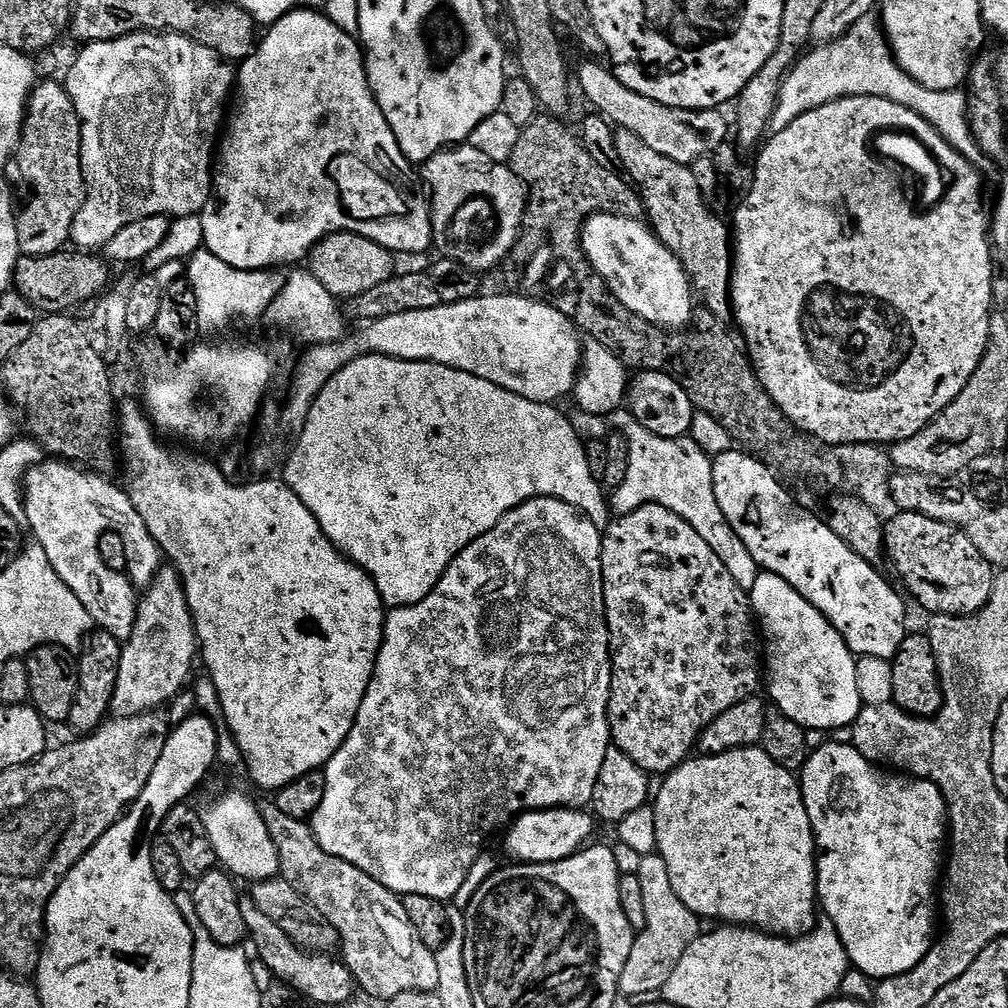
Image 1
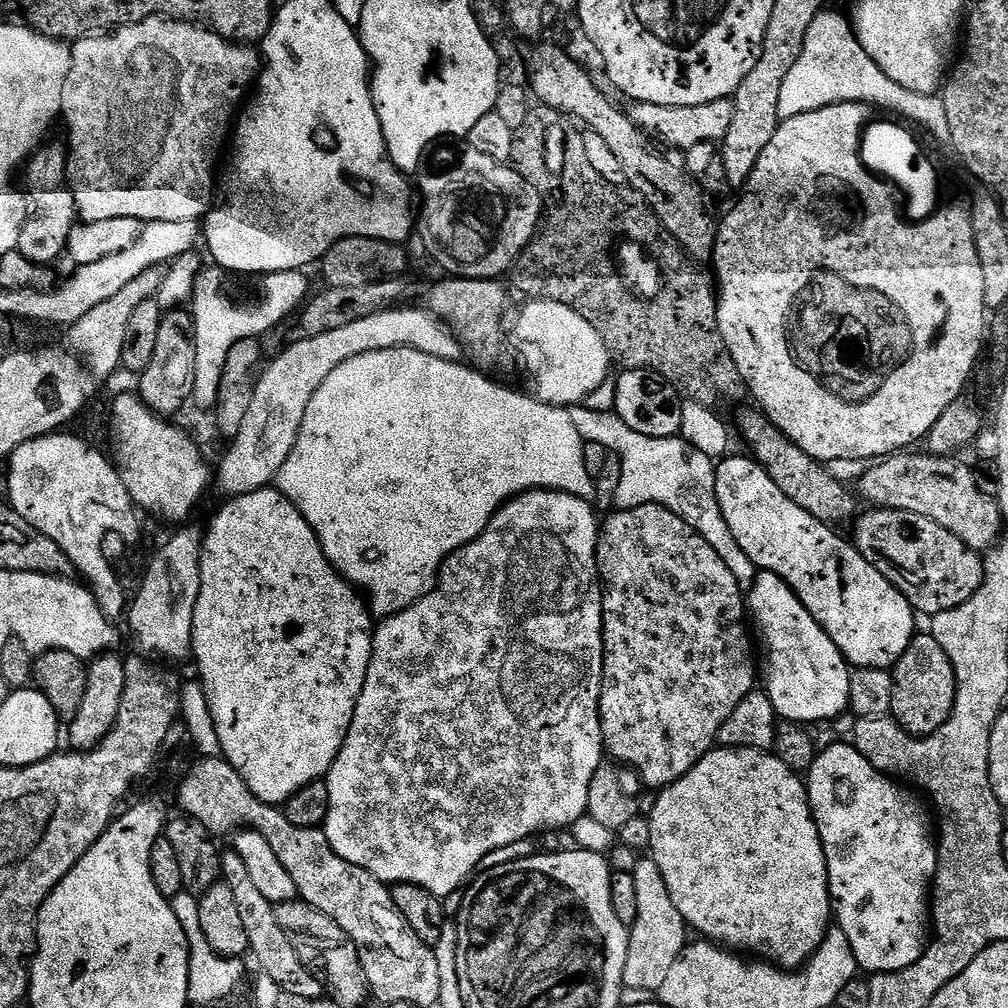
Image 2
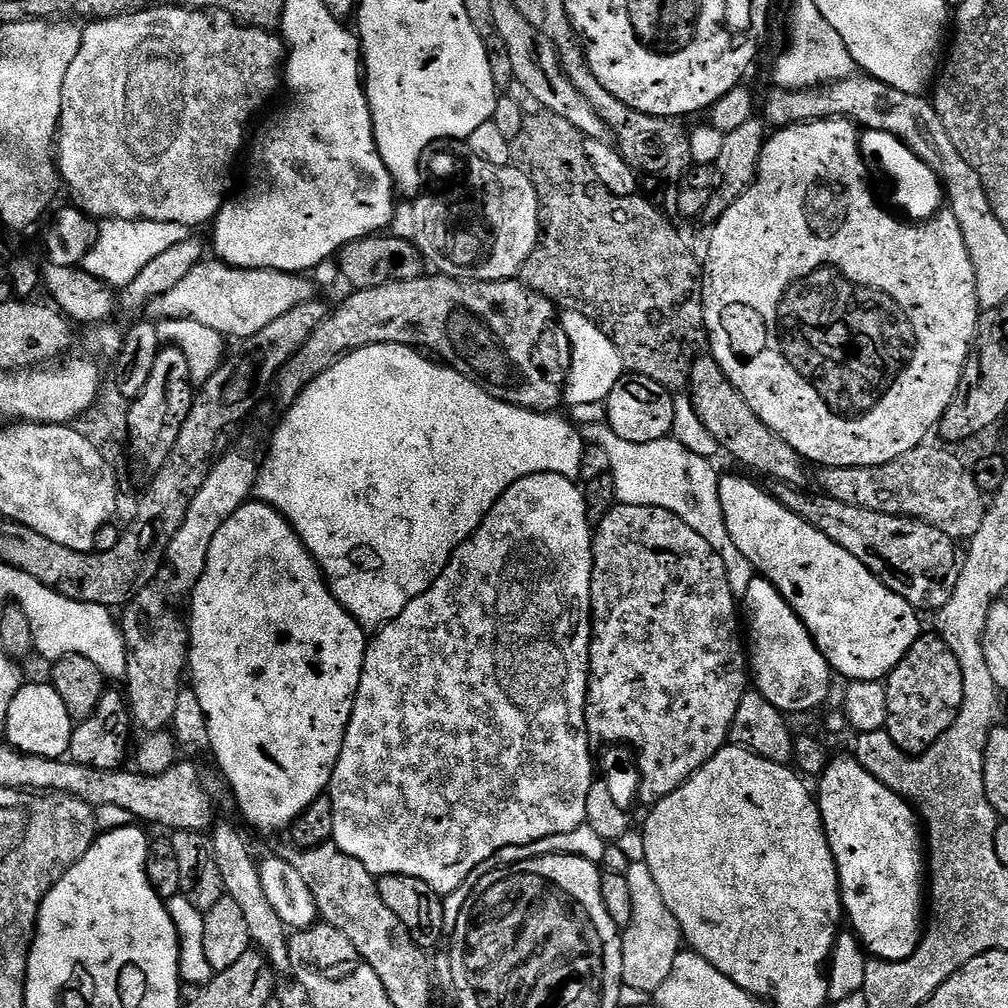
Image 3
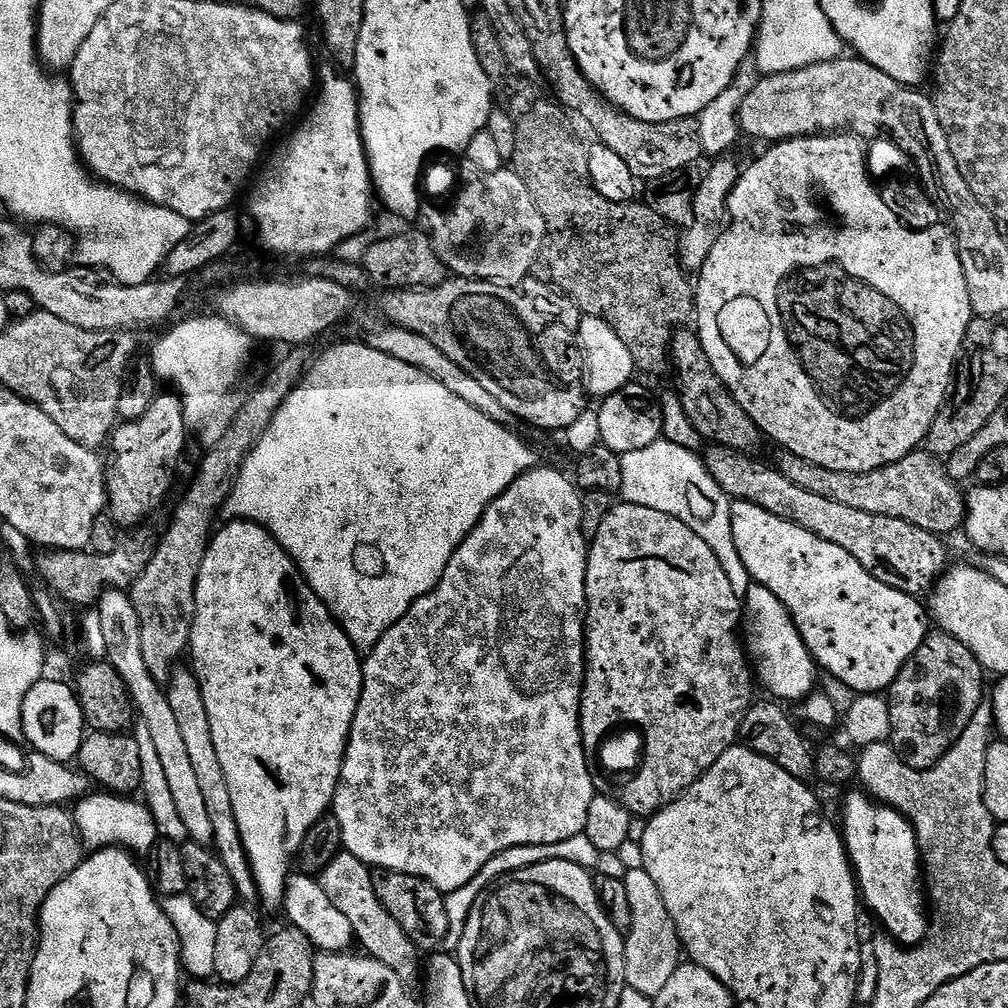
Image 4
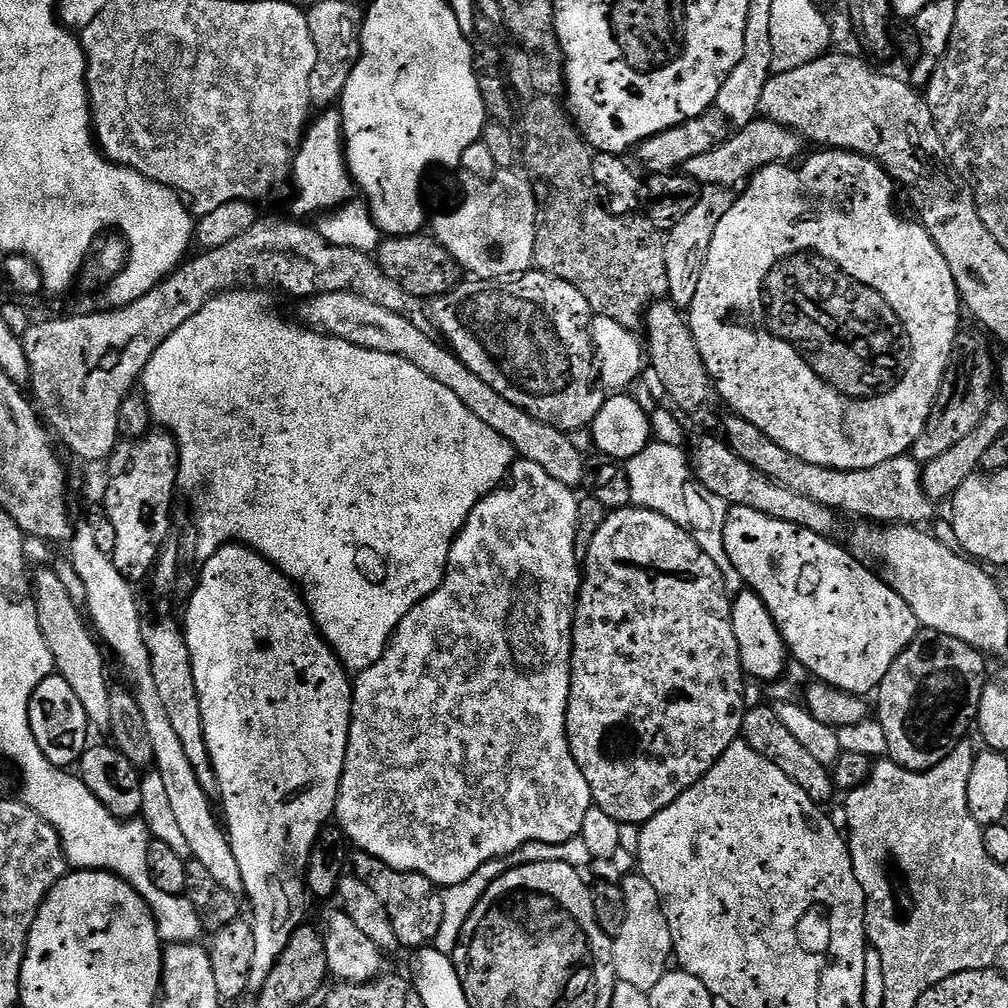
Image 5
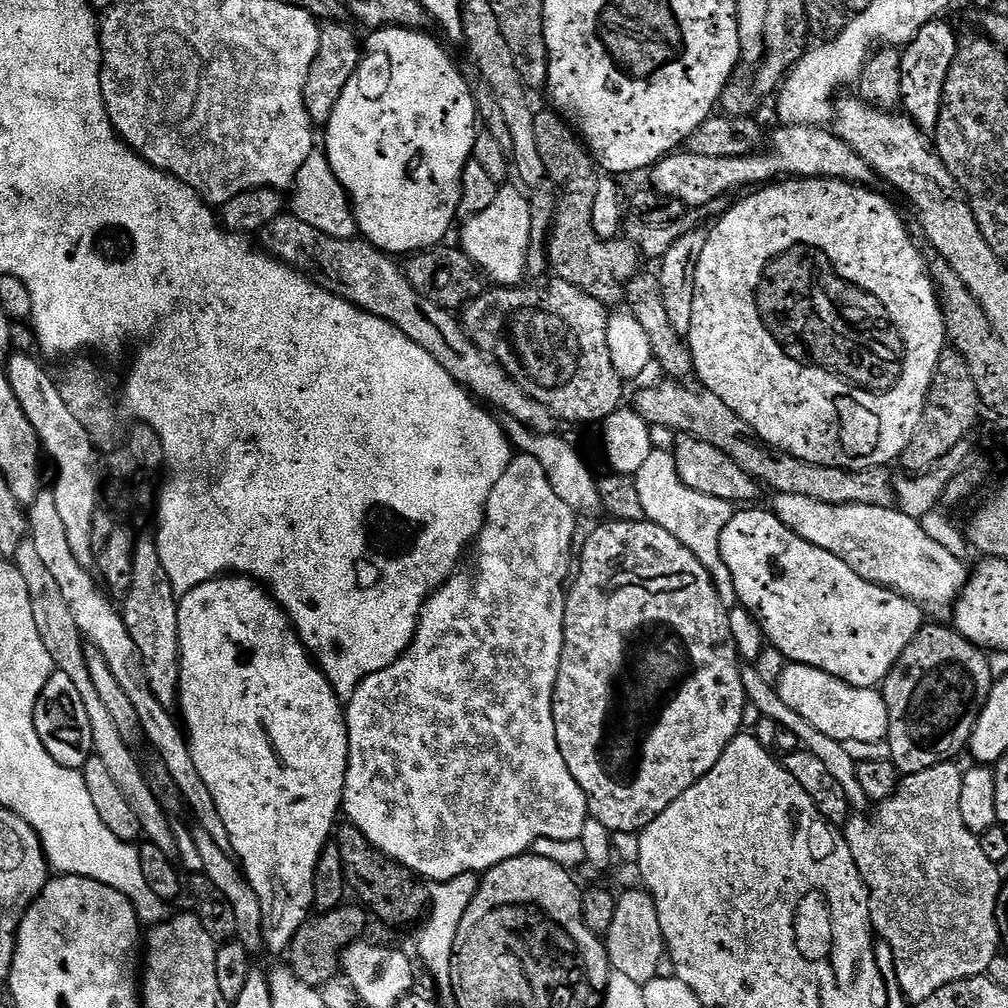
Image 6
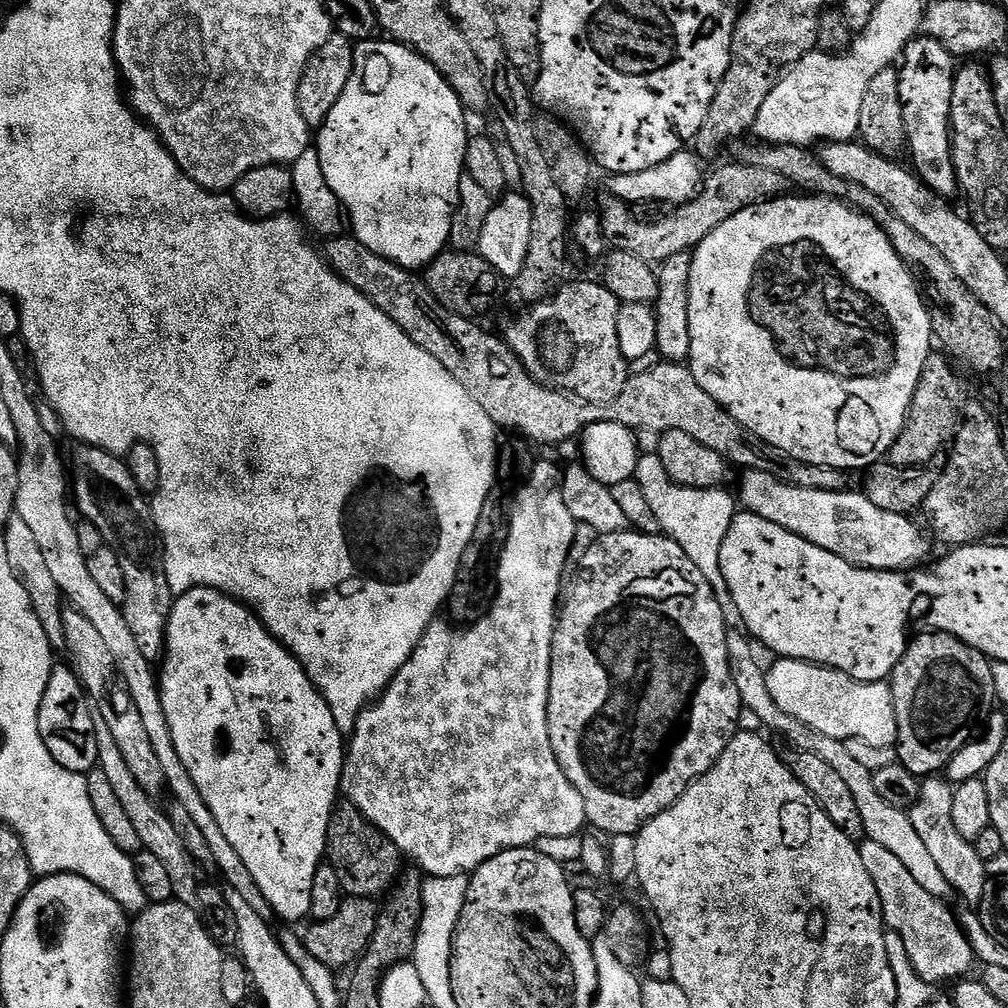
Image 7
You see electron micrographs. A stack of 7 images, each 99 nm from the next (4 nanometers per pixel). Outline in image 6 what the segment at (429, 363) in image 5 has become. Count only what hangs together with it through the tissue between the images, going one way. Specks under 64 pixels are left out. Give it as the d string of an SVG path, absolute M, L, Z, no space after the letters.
M511 418L503 421L502 427L508 433L508 439L513 449L519 450L525 456L538 458L548 475L550 486L554 486L554 494L570 506L570 510L577 514L596 514L601 511L600 486L597 473L588 469L586 461L580 457L580 452L568 440L563 440L560 434L545 434L533 432L520 420Z

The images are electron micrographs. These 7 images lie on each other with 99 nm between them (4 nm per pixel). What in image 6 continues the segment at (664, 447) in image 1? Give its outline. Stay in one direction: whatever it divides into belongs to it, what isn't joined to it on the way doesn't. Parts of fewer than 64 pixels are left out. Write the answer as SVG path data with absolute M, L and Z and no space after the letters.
M654 450L643 464L642 470L636 472L634 479L638 494L642 497L644 519L662 526L662 530L670 530L670 534L674 534L674 538L678 538L678 542L682 542L682 546L686 546L686 550L690 550L690 554L694 554L694 558L698 558L698 562L706 566L716 584L718 598L725 608L731 610L737 607L738 601L734 578L730 578L730 570L726 570L726 562L722 558L720 539L722 530L726 530L734 515L733 505L722 502L722 498L710 498L706 494L698 494L698 490L690 490L690 486L682 482L675 463L669 460L669 453L667 456L664 452Z

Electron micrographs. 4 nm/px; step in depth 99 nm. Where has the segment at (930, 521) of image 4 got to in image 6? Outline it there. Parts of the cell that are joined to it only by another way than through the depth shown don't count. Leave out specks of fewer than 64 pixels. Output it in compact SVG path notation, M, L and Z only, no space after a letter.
M663 382L644 388L636 396L634 411L652 428L671 428L673 433L702 438L710 446L718 446L722 454L730 454L742 470L749 472L765 489L772 488L773 493L802 494L814 498L814 502L826 502L834 506L861 504L862 506L893 507L897 503L898 493L894 487L894 476L887 467L863 468L857 472L850 468L822 466L794 458L789 452L771 448L749 424L742 422L718 394L699 387L687 388L684 382Z

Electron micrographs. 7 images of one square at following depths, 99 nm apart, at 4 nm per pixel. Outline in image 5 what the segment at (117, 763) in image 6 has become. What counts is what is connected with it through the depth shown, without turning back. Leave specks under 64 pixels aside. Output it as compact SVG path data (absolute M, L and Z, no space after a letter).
M51 567L40 568L37 572L35 569L34 603L42 638L46 638L46 646L50 646L55 675L66 678L74 694L78 694L78 702L82 702L82 710L86 710L89 725L96 727L97 724L107 729L111 722L111 694L108 672L104 669L105 649L94 635L81 605L70 598L62 578L58 578Z

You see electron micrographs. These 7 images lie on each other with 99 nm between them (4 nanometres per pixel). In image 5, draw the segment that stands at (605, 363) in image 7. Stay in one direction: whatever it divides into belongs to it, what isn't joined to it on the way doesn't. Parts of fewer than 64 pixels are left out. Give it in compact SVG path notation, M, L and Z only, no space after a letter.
M529 270L507 282L472 278L445 296L435 297L430 304L430 315L443 343L466 367L474 370L486 386L498 390L506 402L514 402L514 406L526 410L538 422L577 434L598 418L606 392L598 383L598 364L594 359L591 330L594 313L590 302L570 282L539 270Z

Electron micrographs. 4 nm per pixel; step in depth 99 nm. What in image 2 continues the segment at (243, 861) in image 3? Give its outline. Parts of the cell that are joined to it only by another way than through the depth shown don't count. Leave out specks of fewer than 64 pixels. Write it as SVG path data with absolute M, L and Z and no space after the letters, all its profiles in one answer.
M228 850L221 855L220 870L222 883L230 886L230 891L234 894L234 903L238 905L242 926L246 930L248 939L248 952L256 959L255 967L259 971L270 974L282 991L303 998L323 997L326 992L323 979L315 971L312 973L304 965L307 963L302 959L300 953L294 950L294 946L290 946L290 938L286 934L286 930L282 930L282 926L278 926L274 905L257 890L254 881L250 879L249 872L246 871L246 862L242 862L242 858L234 850Z

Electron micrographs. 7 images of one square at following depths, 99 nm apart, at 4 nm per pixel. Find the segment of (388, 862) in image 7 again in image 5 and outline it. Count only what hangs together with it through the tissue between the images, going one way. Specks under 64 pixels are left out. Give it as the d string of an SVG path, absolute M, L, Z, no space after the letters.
M359 850L351 853L350 872L362 882L366 882L366 886L370 886L374 894L378 894L378 902L386 906L386 914L394 926L396 942L401 949L415 950L435 941L440 922L434 918L434 885L430 878L417 872L403 872L394 866L386 866L386 862Z

